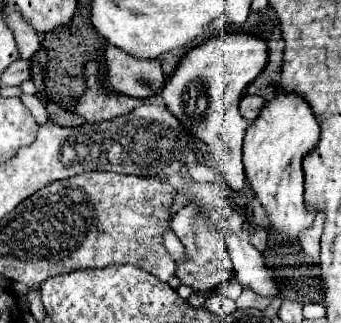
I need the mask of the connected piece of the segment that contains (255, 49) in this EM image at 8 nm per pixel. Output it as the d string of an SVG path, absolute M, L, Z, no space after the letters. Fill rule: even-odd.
M244 32L222 34L218 38L212 38L200 46L192 48L188 54L184 54L178 68L174 70L174 74L168 78L166 86L162 88L162 98L164 98L166 106L192 134L196 134L208 146L212 158L220 162L222 174L232 190L242 190L244 180L246 180L246 174L242 168L242 140L244 140L246 128L250 124L248 120L244 120L240 116L238 102L244 94L244 88L262 72L262 68L266 66L266 60L268 60L268 48L266 48L264 40L260 40L252 34L244 34Z

